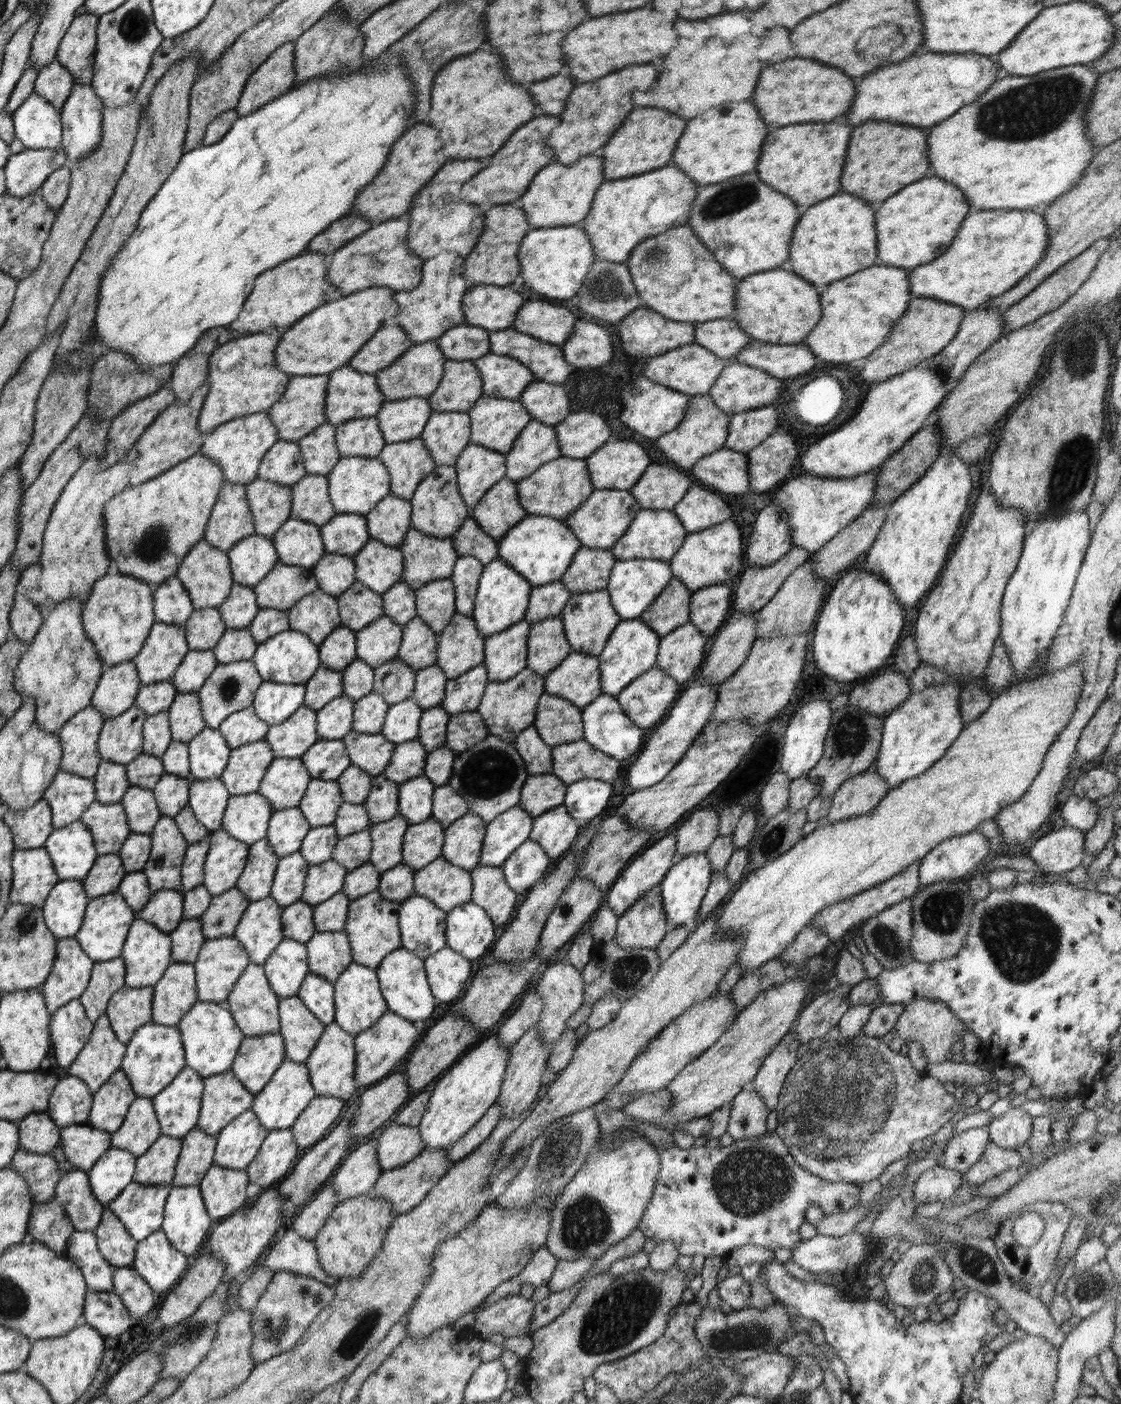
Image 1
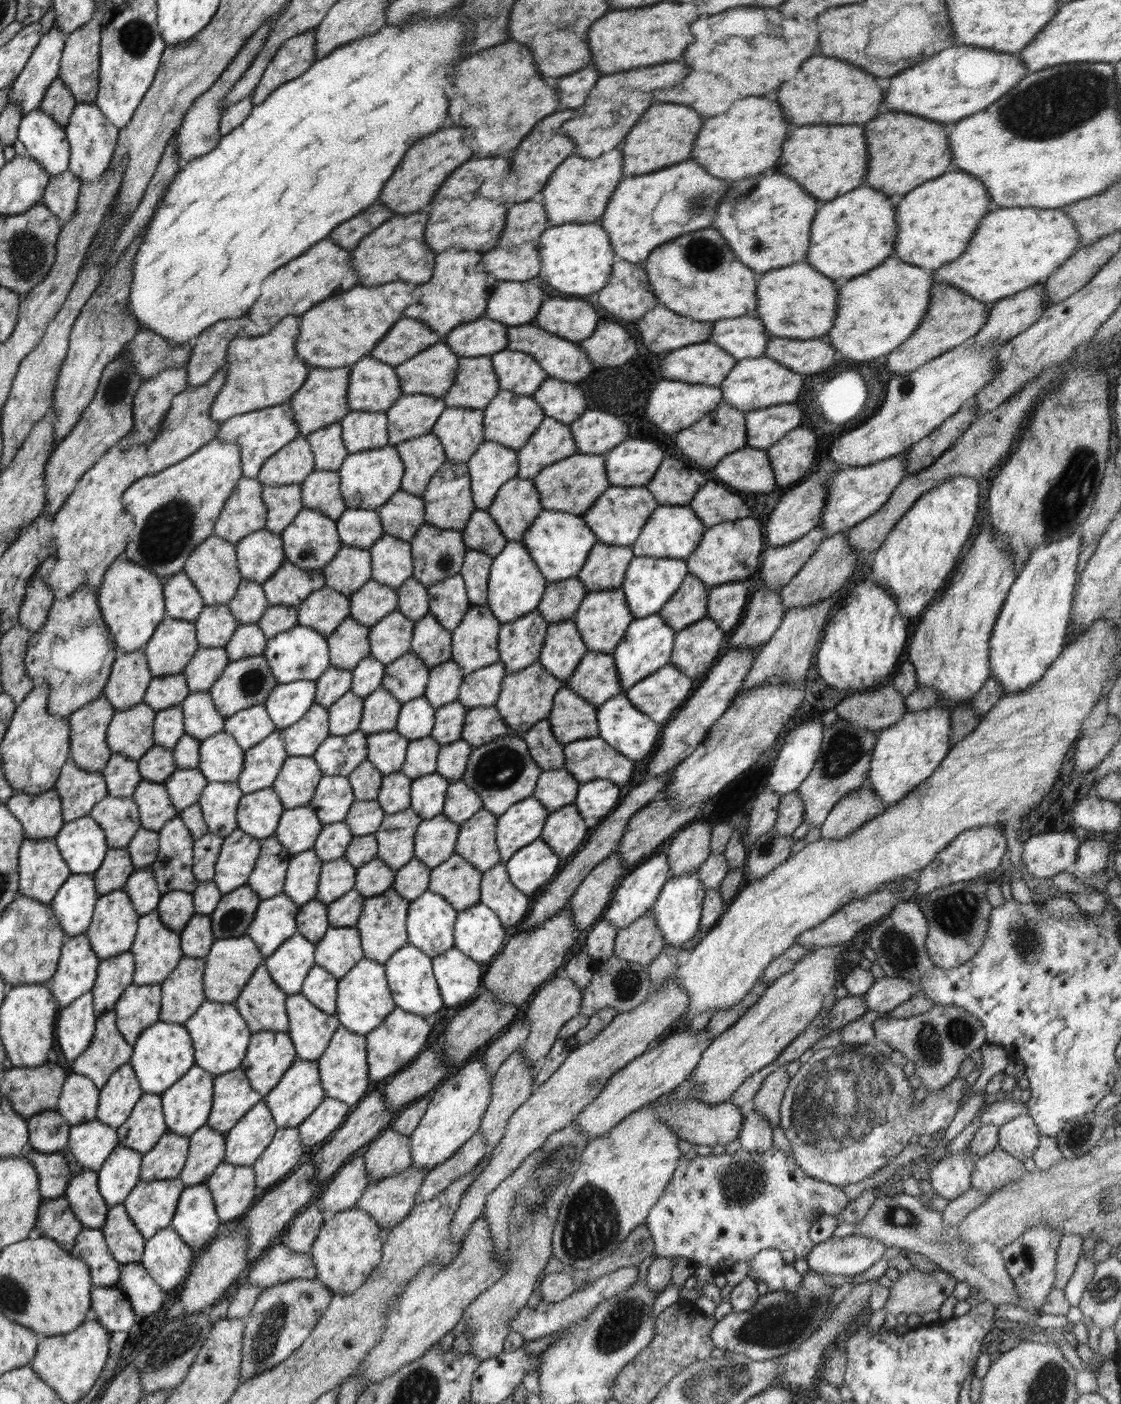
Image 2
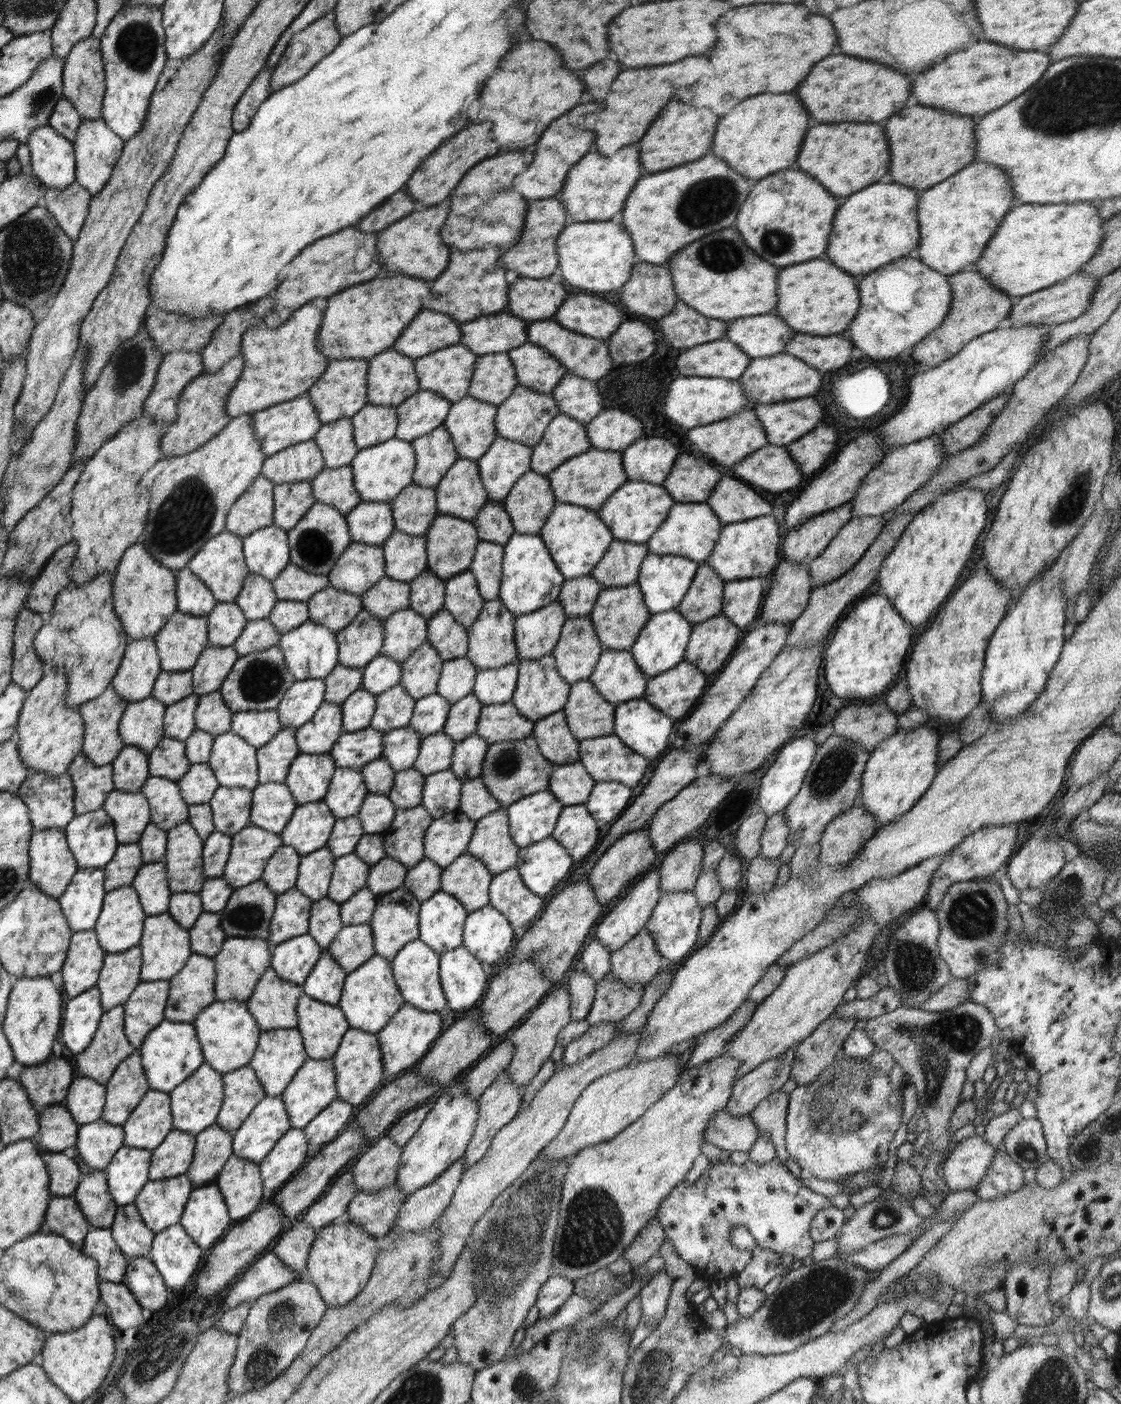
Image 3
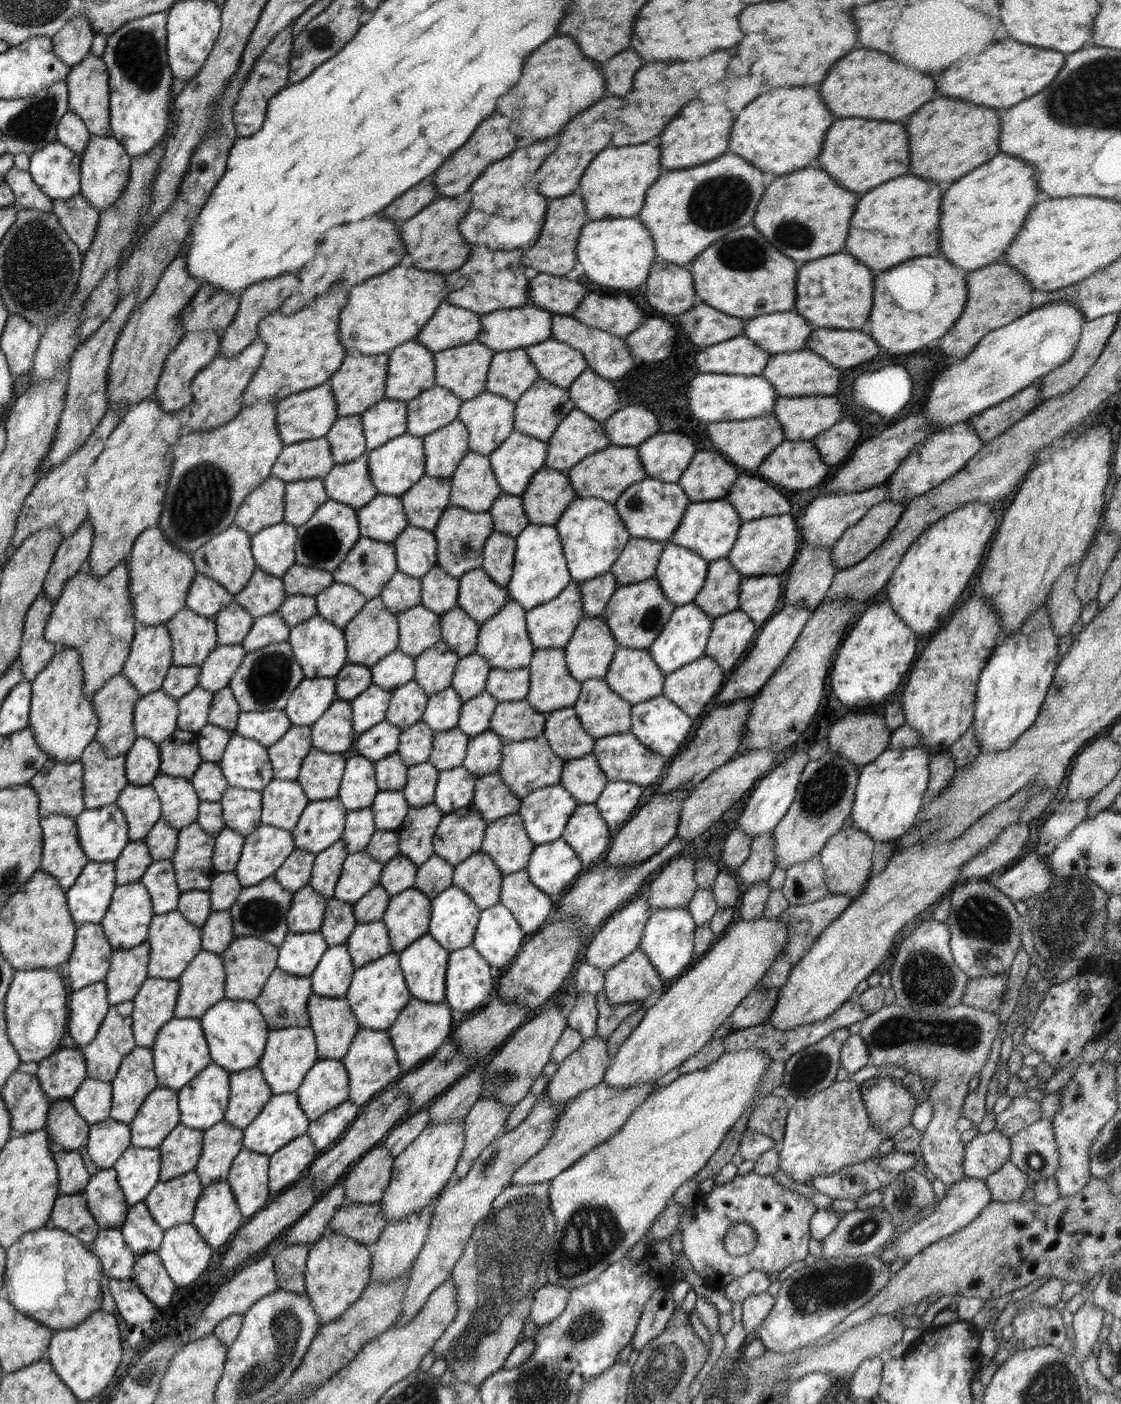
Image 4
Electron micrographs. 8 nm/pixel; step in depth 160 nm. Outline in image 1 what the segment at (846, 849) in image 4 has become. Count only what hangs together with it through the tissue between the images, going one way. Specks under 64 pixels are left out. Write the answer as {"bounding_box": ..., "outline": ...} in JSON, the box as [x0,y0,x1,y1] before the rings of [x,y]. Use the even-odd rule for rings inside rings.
{"bounding_box":[827,772,891,823],"outline":[[[861,772],[848,777],[836,789],[827,812],[830,823],[870,812],[891,786],[878,772]]]}

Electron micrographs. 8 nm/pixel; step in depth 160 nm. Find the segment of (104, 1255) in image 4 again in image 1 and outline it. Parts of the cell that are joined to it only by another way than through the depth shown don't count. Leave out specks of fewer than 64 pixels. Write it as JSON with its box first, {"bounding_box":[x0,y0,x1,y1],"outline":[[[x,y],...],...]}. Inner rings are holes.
{"bounding_box":[64,1231,115,1291],"outline":[[[76,1231],[68,1238],[64,1256],[81,1271],[88,1290],[112,1291],[115,1267],[100,1254],[94,1232]]]}

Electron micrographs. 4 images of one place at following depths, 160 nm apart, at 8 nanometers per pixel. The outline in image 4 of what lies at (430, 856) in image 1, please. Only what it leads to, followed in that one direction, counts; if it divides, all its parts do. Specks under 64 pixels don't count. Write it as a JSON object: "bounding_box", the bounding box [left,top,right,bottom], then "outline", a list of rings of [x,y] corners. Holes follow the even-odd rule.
{"bounding_box":[433,804,488,866],"outline":[[[472,804],[445,813],[433,836],[434,854],[452,866],[481,850],[488,822]]]}

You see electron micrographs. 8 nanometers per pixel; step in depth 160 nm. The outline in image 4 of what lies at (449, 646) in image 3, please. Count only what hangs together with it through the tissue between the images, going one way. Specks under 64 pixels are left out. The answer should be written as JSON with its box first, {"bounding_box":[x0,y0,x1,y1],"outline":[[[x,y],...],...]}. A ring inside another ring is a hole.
{"bounding_box":[441,606,480,658],"outline":[[[456,606],[442,615],[441,640],[451,646],[459,658],[474,653],[480,625],[468,617],[466,611]]]}

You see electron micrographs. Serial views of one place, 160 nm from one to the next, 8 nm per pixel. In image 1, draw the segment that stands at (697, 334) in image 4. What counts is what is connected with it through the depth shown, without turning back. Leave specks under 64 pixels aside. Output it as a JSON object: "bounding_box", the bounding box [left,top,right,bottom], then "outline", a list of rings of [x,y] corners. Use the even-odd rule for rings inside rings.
{"bounding_box":[618,308,695,356],"outline":[[[639,308],[629,312],[618,326],[618,338],[620,338],[620,348],[628,356],[658,356],[672,349],[682,347],[685,344],[694,343],[695,328],[694,323],[678,322],[670,320],[654,312],[650,308]]]}

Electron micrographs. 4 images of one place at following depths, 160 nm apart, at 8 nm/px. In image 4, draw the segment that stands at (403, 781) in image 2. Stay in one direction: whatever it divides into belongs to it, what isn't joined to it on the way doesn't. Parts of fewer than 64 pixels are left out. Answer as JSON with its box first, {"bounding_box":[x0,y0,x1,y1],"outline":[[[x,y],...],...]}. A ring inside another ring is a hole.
{"bounding_box":[402,762,439,807],"outline":[[[428,762],[408,767],[407,781],[402,791],[410,807],[421,807],[434,802],[439,772]]]}

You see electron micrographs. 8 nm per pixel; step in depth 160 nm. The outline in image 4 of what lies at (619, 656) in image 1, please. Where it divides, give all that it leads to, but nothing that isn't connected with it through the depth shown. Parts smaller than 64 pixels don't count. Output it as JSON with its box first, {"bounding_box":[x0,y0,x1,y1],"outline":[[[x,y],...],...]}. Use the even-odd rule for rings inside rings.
{"bounding_box":[649,602,712,675],"outline":[[[693,602],[676,605],[676,610],[672,612],[668,624],[664,626],[662,632],[658,633],[656,640],[649,646],[652,660],[666,675],[682,668],[685,664],[699,659],[708,644],[708,637],[712,632],[712,619],[706,613],[700,611]]]}

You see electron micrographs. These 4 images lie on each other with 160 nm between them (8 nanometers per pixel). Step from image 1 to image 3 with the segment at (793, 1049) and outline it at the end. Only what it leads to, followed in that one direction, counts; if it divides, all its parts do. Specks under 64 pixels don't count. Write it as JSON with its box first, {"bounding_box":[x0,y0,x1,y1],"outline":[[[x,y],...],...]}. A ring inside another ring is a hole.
{"bounding_box":[750,1089,789,1164],"outline":[[[781,1089],[776,1090],[768,1098],[764,1098],[750,1114],[758,1130],[769,1136],[782,1164],[785,1164],[785,1158],[789,1155],[785,1145],[788,1104],[789,1094]]]}

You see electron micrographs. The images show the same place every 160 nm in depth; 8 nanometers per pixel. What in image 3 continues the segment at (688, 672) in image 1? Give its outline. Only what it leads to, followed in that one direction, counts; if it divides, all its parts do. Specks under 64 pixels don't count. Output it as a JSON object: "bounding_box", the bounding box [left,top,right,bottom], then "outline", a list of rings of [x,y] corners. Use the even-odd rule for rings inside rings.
{"bounding_box":[684,615,745,676],"outline":[[[723,615],[701,621],[692,628],[684,660],[695,664],[707,676],[714,676],[727,664],[745,632]]]}

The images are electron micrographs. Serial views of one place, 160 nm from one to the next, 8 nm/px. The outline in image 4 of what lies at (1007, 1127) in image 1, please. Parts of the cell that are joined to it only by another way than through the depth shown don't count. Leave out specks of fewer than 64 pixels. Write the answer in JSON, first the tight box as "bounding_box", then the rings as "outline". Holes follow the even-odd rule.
{"bounding_box":[1009,1119,1059,1181],"outline":[[[1048,1119],[1034,1121],[1030,1126],[1015,1132],[1009,1139],[1009,1161],[1028,1177],[1036,1181],[1055,1176],[1059,1165],[1059,1152],[1052,1123]]]}

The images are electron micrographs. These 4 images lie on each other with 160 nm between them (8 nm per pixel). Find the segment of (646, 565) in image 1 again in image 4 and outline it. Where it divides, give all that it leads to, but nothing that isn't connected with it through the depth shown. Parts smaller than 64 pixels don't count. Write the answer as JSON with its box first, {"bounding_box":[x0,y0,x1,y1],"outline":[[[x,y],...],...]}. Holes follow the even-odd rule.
{"bounding_box":[654,544,709,606],"outline":[[[667,544],[654,578],[664,596],[678,606],[693,602],[703,587],[709,562],[688,548]]]}

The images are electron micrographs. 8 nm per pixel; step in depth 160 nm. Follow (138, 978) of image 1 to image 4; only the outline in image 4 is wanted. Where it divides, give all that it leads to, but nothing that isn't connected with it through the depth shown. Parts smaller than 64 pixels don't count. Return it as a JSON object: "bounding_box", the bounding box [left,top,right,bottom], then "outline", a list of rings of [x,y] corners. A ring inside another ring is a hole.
{"bounding_box":[147,910,201,980],"outline":[[[177,910],[164,914],[154,914],[149,924],[147,941],[150,947],[148,977],[177,980],[198,953],[201,947],[201,927],[188,922]]]}

